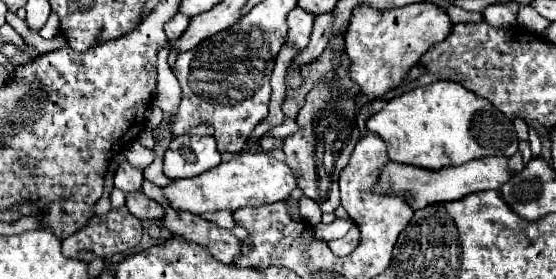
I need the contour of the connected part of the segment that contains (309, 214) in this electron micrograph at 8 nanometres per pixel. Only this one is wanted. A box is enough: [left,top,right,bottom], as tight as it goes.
[299,196,321,224]

